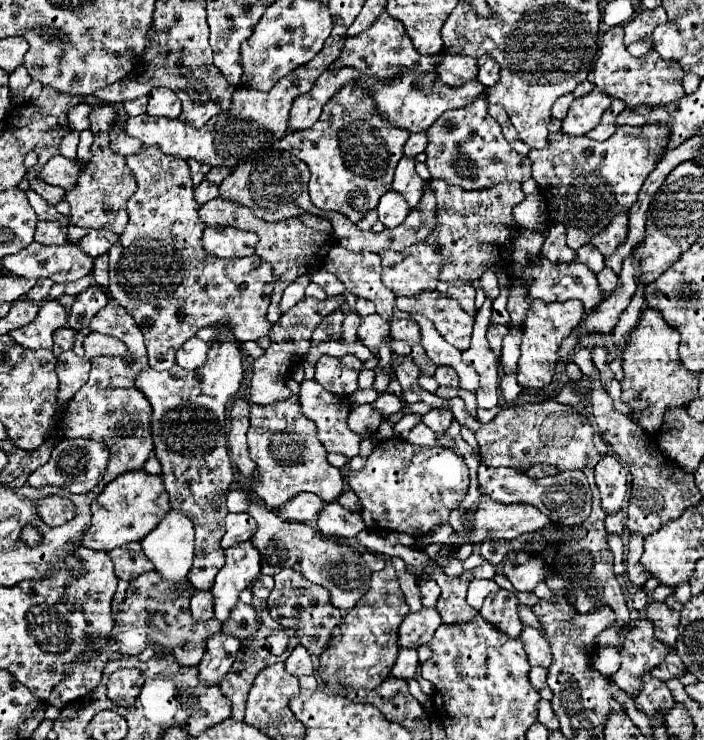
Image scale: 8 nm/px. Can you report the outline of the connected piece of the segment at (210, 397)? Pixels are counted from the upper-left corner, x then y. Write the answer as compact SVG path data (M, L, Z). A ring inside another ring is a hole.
M229 325L219 327L203 367L187 371L173 365L167 371L143 369L135 377L135 387L153 407L151 433L155 457L163 465L163 485L171 495L171 507L183 511L195 525L195 559L189 583L197 591L209 591L223 567L221 537L225 533L225 495L233 481L231 459L227 453L227 407L235 399L243 379L241 351Z

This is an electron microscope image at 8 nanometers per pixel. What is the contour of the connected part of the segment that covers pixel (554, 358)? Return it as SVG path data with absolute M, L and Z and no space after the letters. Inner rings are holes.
M541 299L529 301L529 311L523 321L523 343L521 343L521 359L517 379L523 389L543 389L549 385L555 375L561 341L581 323L585 309L581 301L565 301L565 303L545 303Z

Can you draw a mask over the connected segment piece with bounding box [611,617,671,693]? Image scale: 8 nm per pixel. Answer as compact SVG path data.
M637 617L625 637L625 645L621 649L621 667L611 677L613 683L627 693L639 693L643 689L643 673L651 673L651 669L663 663L667 653L671 653L671 647L655 639L651 619Z

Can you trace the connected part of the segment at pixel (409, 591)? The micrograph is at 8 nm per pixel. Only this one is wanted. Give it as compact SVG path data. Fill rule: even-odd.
M391 557L390 561L395 567L401 590L405 595L405 599L410 607L410 611L420 611L423 608L423 606L421 602L420 591L416 584L417 581L415 576L411 575L406 570L405 562L402 559L399 559L398 557Z

